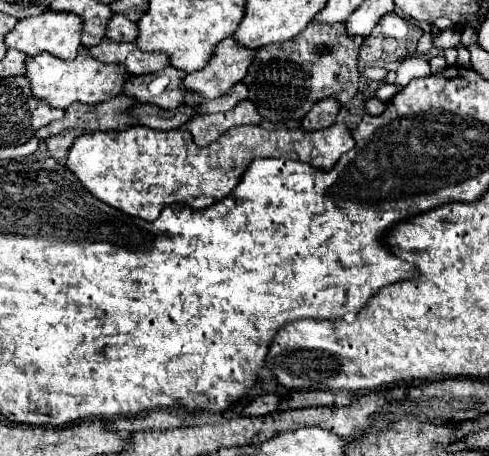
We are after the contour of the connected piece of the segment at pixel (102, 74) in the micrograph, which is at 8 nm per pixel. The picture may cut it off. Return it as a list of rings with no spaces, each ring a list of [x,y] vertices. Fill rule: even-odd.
[[[86,49],[78,51],[74,61],[62,61],[50,53],[40,53],[26,59],[26,77],[30,81],[32,97],[40,103],[46,103],[56,109],[68,109],[72,103],[96,105],[122,91],[122,85],[128,77],[124,65],[104,65],[96,61]]]

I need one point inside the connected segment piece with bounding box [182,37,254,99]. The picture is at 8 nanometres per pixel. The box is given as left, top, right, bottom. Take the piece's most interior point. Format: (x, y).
(229, 63)

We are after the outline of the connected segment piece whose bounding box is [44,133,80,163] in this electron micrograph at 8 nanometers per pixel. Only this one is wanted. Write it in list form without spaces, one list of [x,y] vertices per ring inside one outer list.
[[[66,133],[66,135],[60,135],[60,137],[50,137],[48,141],[44,141],[50,157],[54,157],[56,161],[66,161],[66,155],[68,155],[68,149],[72,145],[72,141],[78,137],[80,133]]]

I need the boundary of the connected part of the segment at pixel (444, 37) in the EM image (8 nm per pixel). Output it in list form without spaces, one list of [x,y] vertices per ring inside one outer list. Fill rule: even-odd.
[[[444,29],[438,35],[432,35],[432,41],[434,41],[436,49],[458,47],[458,43],[460,43],[460,31],[458,29]]]

